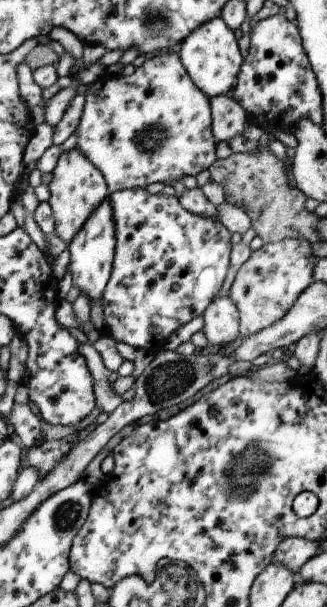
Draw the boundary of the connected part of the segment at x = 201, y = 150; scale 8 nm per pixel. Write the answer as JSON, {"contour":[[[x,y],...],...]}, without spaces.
{"contour":[[[179,53],[154,55],[141,67],[119,77],[105,76],[86,92],[86,106],[76,131],[77,149],[106,177],[110,193],[146,188],[155,182],[177,183],[183,176],[197,176],[217,162],[218,141],[210,98],[191,79]]]}

